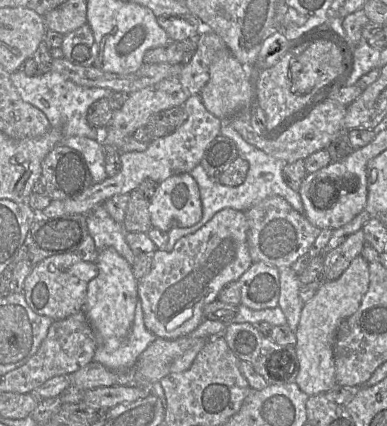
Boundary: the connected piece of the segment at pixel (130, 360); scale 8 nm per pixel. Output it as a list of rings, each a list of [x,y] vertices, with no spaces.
[[[138,299],[134,321],[128,336],[114,351],[107,351],[106,346],[99,344],[93,361],[116,372],[127,371],[135,365],[140,355],[155,339],[156,336],[145,326],[141,301]]]

